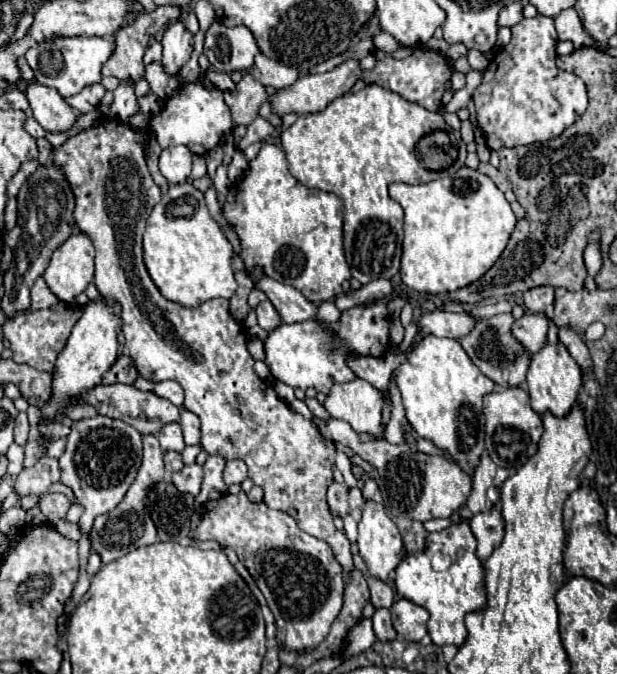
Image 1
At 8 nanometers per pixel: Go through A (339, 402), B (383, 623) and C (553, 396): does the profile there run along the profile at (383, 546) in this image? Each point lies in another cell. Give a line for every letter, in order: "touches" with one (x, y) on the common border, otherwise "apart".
A: apart
B: apart
C: apart

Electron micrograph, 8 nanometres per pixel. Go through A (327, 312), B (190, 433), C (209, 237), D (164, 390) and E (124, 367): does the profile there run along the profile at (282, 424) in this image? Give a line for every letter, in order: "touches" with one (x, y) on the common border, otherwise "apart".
A: apart
B: touches (199, 420)
C: touches (153, 280)
D: touches (178, 383)
E: touches (133, 361)

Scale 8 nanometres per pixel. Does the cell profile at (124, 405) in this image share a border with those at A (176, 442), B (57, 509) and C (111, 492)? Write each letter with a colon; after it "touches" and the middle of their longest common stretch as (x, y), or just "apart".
A: touches (165, 424)
B: apart
C: touches (123, 422)

